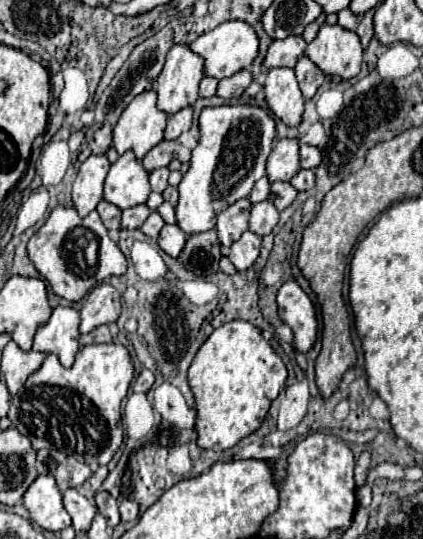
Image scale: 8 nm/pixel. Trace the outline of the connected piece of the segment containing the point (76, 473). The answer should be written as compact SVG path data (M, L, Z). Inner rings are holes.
M73 457L59 463L57 469L55 469L55 479L57 479L57 485L59 485L61 493L71 489L71 487L83 485L89 477L91 477L91 469L85 463L79 463Z

